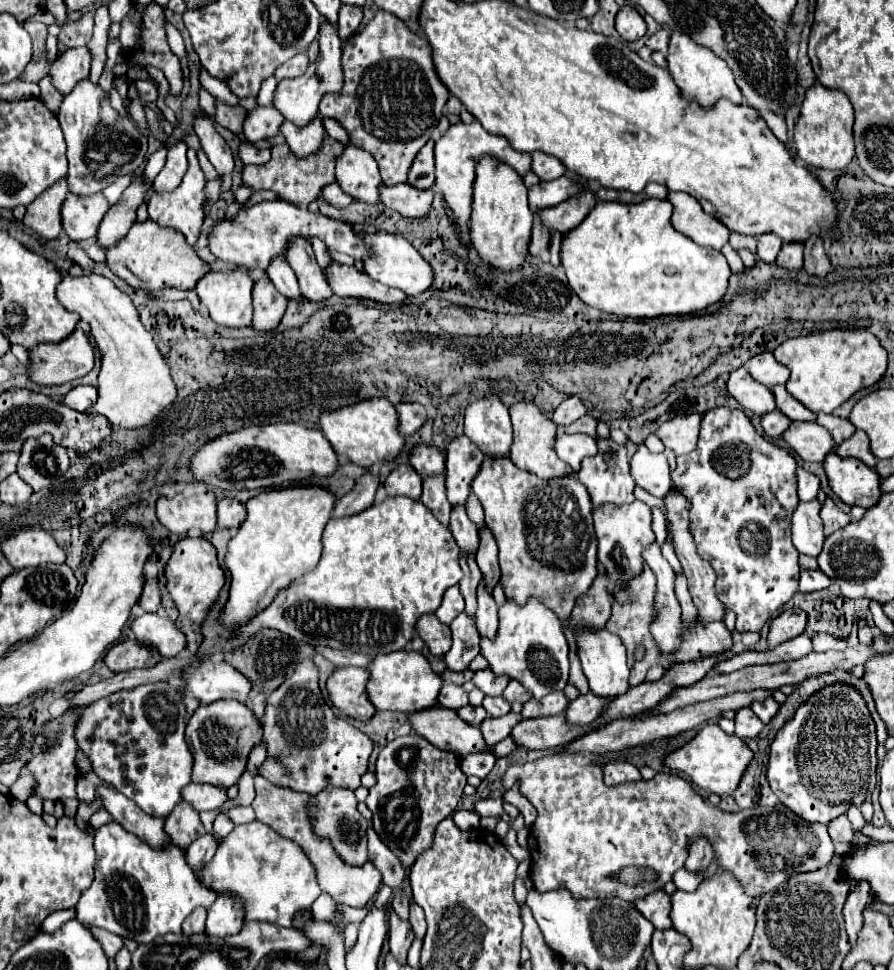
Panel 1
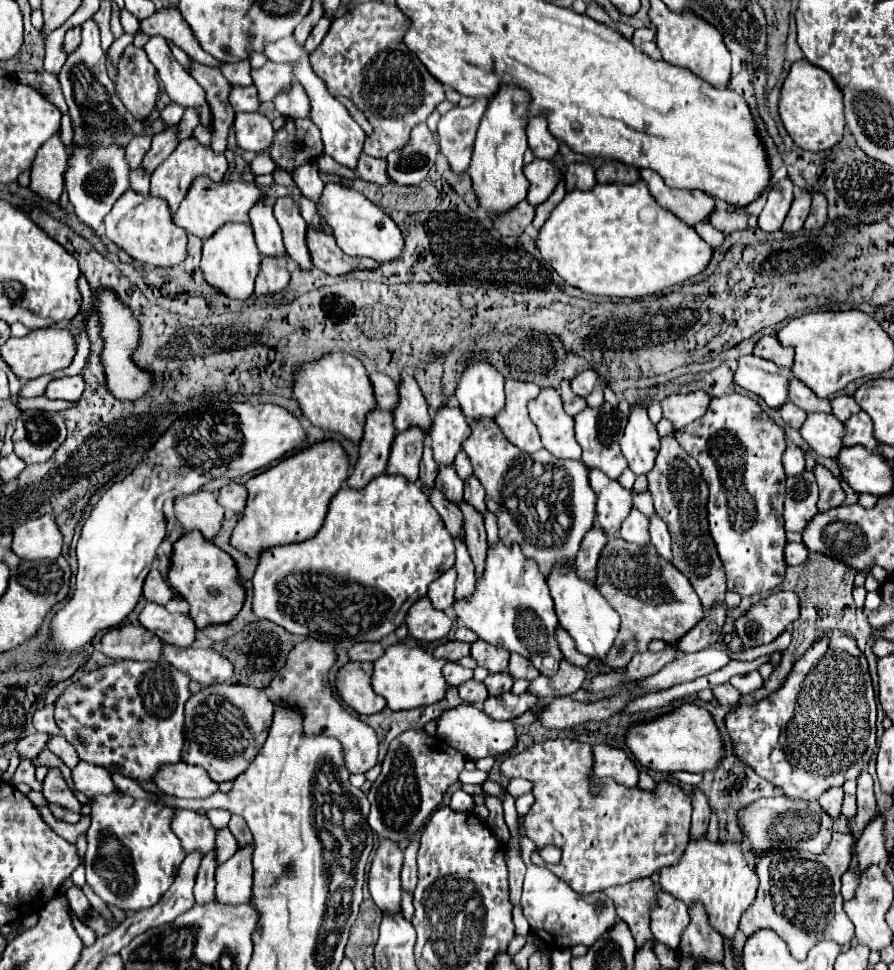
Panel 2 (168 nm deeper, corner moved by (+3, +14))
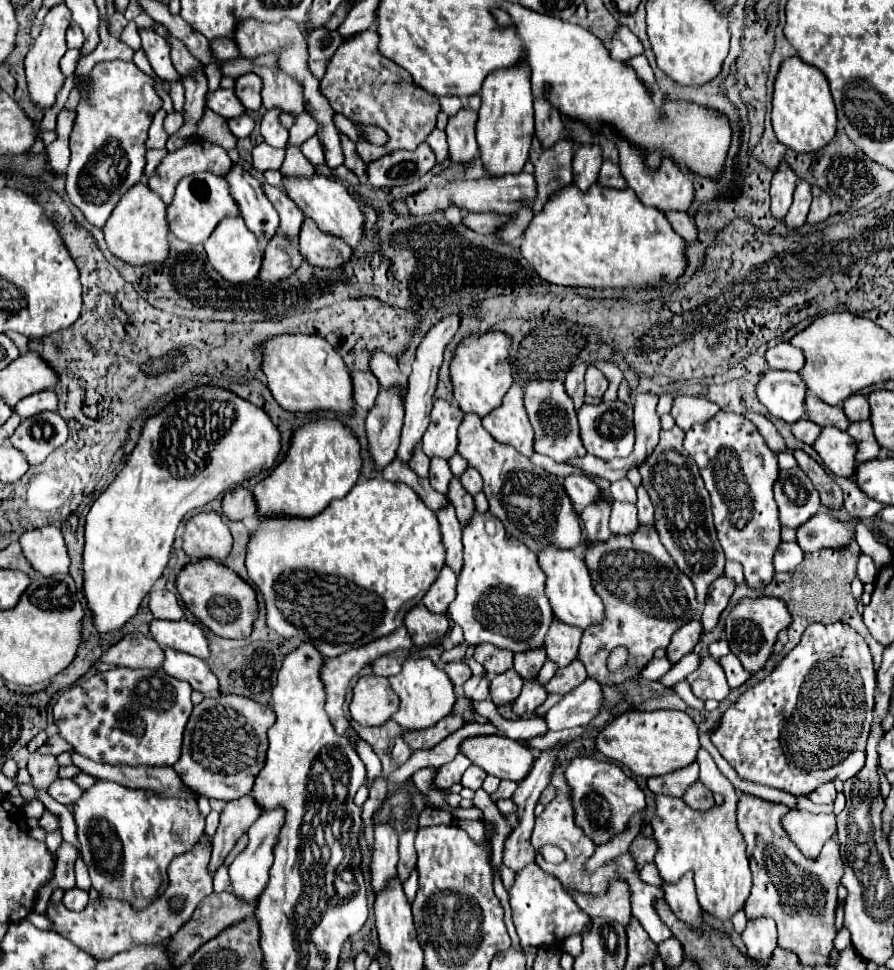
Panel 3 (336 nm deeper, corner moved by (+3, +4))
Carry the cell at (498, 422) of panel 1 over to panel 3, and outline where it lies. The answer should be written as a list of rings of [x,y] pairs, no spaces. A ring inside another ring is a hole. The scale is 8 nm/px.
[[[486,332],[480,336],[466,338],[454,354],[450,364],[450,376],[454,384],[454,398],[458,400],[460,408],[470,414],[486,416],[502,404],[504,394],[512,386],[512,370],[508,364],[508,350],[510,340],[502,332]]]

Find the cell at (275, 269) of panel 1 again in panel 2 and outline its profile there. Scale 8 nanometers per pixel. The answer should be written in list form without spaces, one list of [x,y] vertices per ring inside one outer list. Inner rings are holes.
[[[260,200],[252,210],[250,210],[250,224],[256,236],[256,244],[262,256],[278,256],[286,254],[284,244],[282,244],[282,234],[280,226],[272,214],[272,206],[268,200]]]

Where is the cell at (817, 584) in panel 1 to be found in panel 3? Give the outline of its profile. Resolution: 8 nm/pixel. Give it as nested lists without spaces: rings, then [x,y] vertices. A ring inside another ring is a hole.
[[[782,542],[778,546],[778,552],[774,554],[774,568],[776,568],[776,572],[794,570],[802,562],[802,556],[804,556],[804,552],[800,550],[798,544]]]

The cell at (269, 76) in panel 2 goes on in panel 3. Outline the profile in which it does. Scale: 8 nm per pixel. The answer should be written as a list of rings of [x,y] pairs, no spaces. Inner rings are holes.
[[[244,74],[240,78],[236,78],[236,94],[240,98],[240,102],[244,104],[244,108],[248,112],[254,112],[254,110],[260,110],[262,106],[262,78],[258,74]]]

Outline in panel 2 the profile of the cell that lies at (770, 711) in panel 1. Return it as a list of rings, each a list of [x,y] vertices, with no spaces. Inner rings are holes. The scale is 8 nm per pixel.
[[[754,670],[754,672],[750,672],[750,674],[744,674],[744,676],[732,676],[730,678],[730,684],[734,686],[734,688],[738,688],[740,690],[740,694],[750,694],[750,692],[754,692],[756,688],[760,688],[762,686],[762,676]]]

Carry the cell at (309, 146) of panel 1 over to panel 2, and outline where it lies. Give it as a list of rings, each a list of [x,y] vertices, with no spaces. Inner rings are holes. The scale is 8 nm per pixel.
[[[292,82],[288,88],[284,88],[276,98],[274,106],[280,114],[286,114],[290,118],[306,118],[310,112],[310,100],[304,92],[304,88],[298,82]]]

